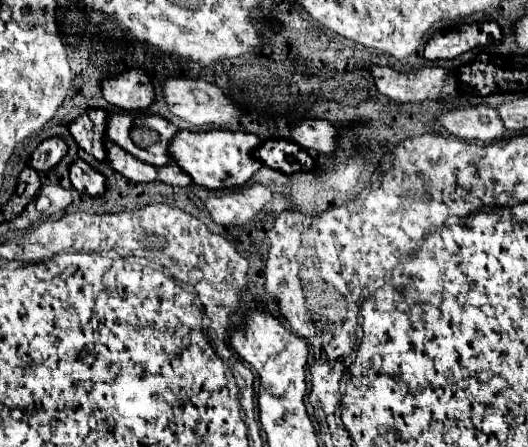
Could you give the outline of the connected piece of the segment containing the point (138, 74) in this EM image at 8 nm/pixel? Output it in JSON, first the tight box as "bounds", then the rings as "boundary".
{"bounds":[100,69,154,109],"boundary":[[[128,69],[118,77],[100,81],[102,97],[120,109],[148,109],[154,103],[154,87],[142,69]]]}

